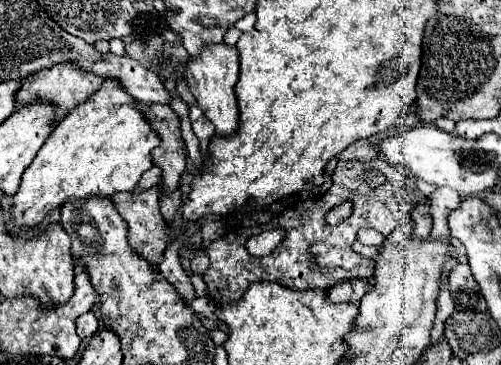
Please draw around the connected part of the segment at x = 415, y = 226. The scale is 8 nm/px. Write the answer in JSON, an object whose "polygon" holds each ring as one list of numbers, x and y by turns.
{"polygon":[[424,206,414,208,414,212,412,212,412,234,414,234,414,238,418,238,418,240,428,238,430,228,432,228,432,218,430,218,428,210]]}

